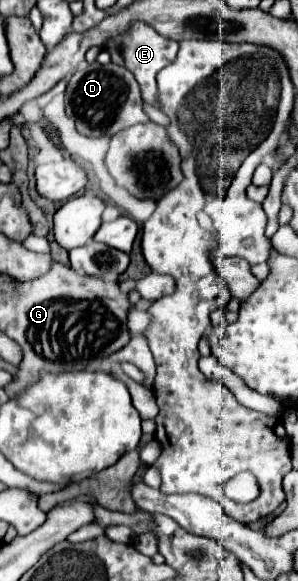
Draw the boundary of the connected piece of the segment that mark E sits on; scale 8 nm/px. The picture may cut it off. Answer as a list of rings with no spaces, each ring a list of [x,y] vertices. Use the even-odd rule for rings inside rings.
[[[135,23],[127,35],[121,35],[121,37],[115,37],[113,41],[117,41],[121,47],[119,47],[119,55],[123,57],[123,65],[135,75],[139,87],[141,87],[141,95],[145,101],[153,103],[159,107],[157,103],[157,87],[155,87],[155,75],[171,63],[171,59],[177,57],[177,49],[179,49],[179,43],[177,41],[171,41],[171,39],[165,39],[163,35],[155,35],[155,31],[149,27],[149,25],[143,25],[143,23]]]

